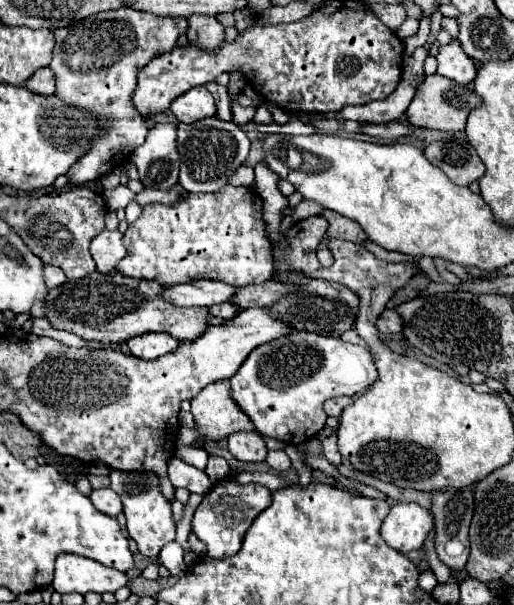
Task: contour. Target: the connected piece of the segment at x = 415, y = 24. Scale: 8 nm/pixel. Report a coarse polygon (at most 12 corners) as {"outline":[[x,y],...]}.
{"outline":[[405,18],[397,30],[399,38],[415,36],[419,28],[417,18]]}

